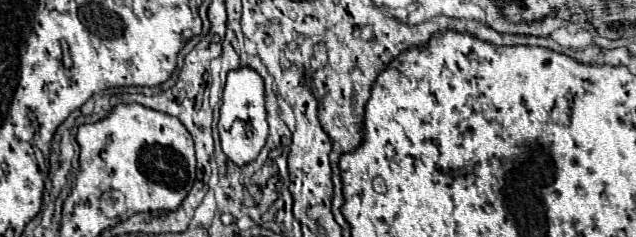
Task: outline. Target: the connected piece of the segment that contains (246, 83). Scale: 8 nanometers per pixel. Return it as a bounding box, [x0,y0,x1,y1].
[218,67,268,167]

